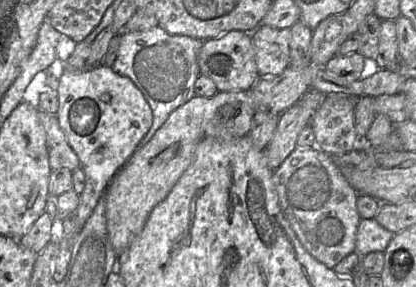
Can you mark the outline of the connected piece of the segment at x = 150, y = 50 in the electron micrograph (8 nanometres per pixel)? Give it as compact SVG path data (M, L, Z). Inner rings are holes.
M159 25L143 32L122 30L118 56L112 68L116 73L133 81L153 113L152 126L139 143L138 149L151 140L174 110L195 96L194 85L201 75L198 53L204 41L206 40L169 34Z

